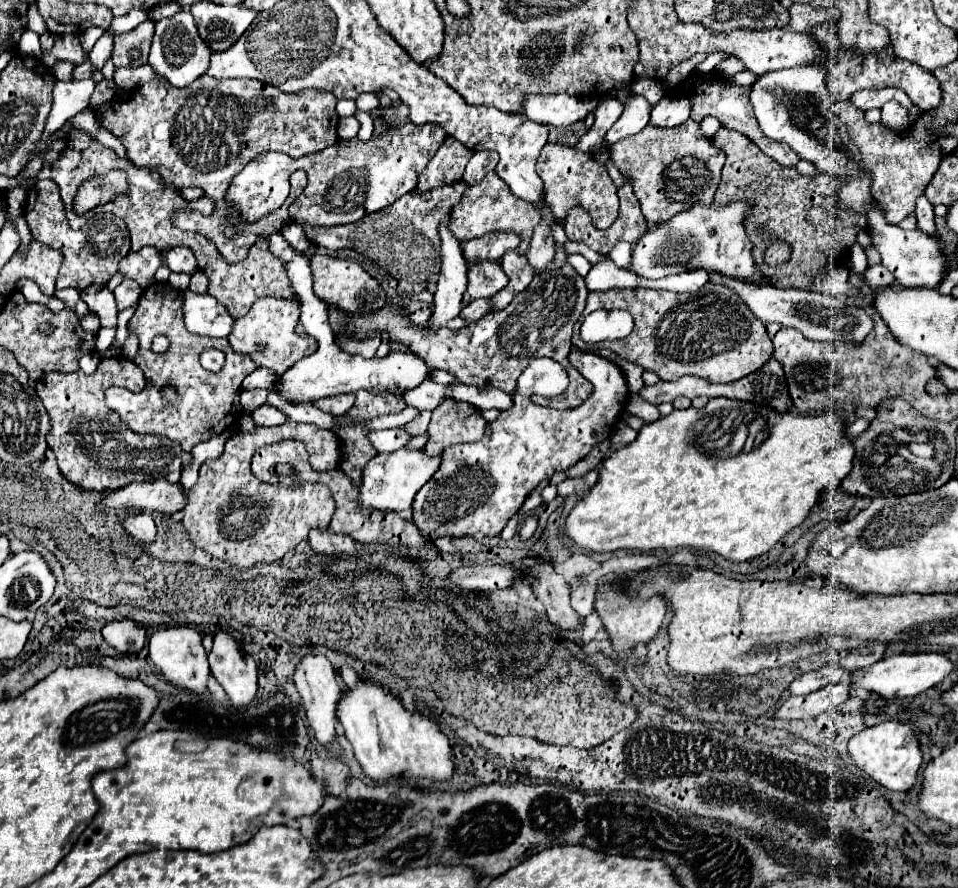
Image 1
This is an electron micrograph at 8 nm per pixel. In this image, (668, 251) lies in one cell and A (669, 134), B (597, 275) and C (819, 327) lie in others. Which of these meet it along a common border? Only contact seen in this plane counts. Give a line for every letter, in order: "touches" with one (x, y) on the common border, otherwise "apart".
A: touches (683, 211)
B: touches (645, 277)
C: touches (735, 277)

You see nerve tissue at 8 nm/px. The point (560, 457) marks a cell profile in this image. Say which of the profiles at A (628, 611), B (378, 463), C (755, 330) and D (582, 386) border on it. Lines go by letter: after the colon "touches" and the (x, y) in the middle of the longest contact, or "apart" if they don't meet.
A: apart
B: touches (427, 481)
C: touches (582, 350)
D: touches (582, 402)

